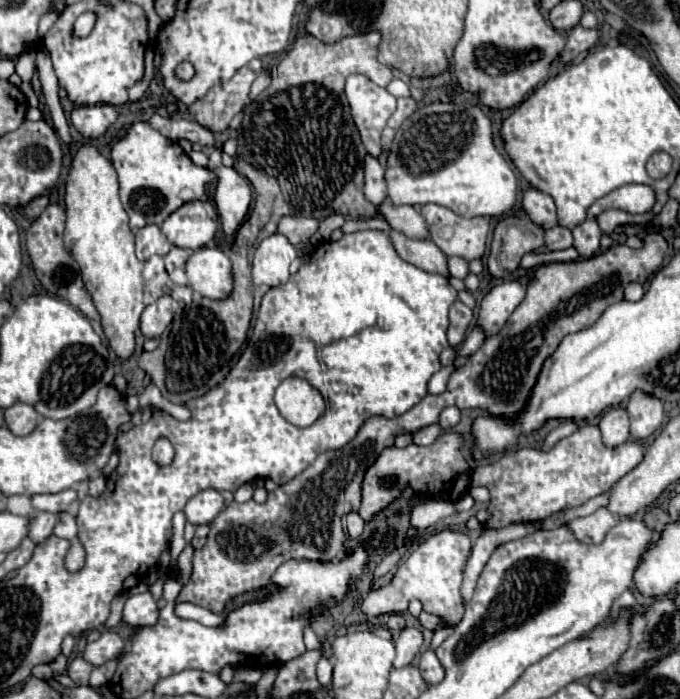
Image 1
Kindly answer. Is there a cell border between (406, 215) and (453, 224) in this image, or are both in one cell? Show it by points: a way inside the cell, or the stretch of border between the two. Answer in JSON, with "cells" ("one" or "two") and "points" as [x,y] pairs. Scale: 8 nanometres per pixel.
{"cells":"two","points":[[420,211],[422,213],[422,216],[424,216],[426,222],[428,223],[429,239]]}

